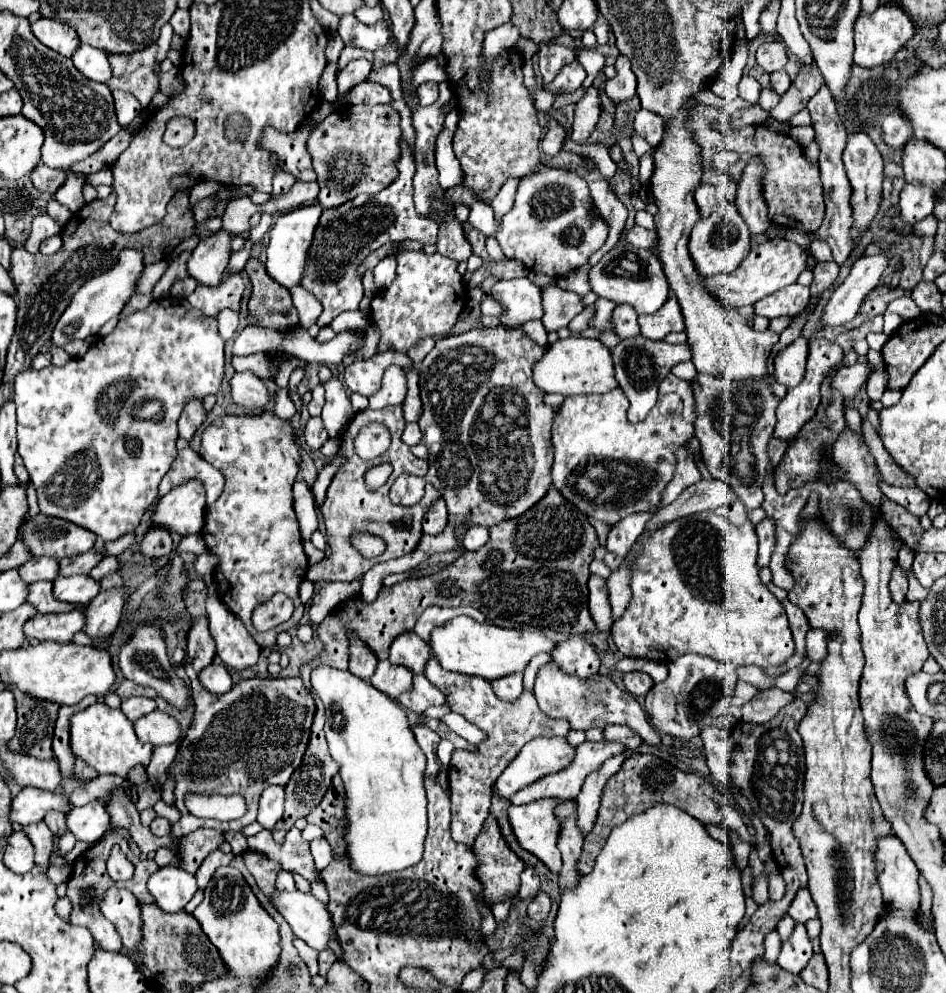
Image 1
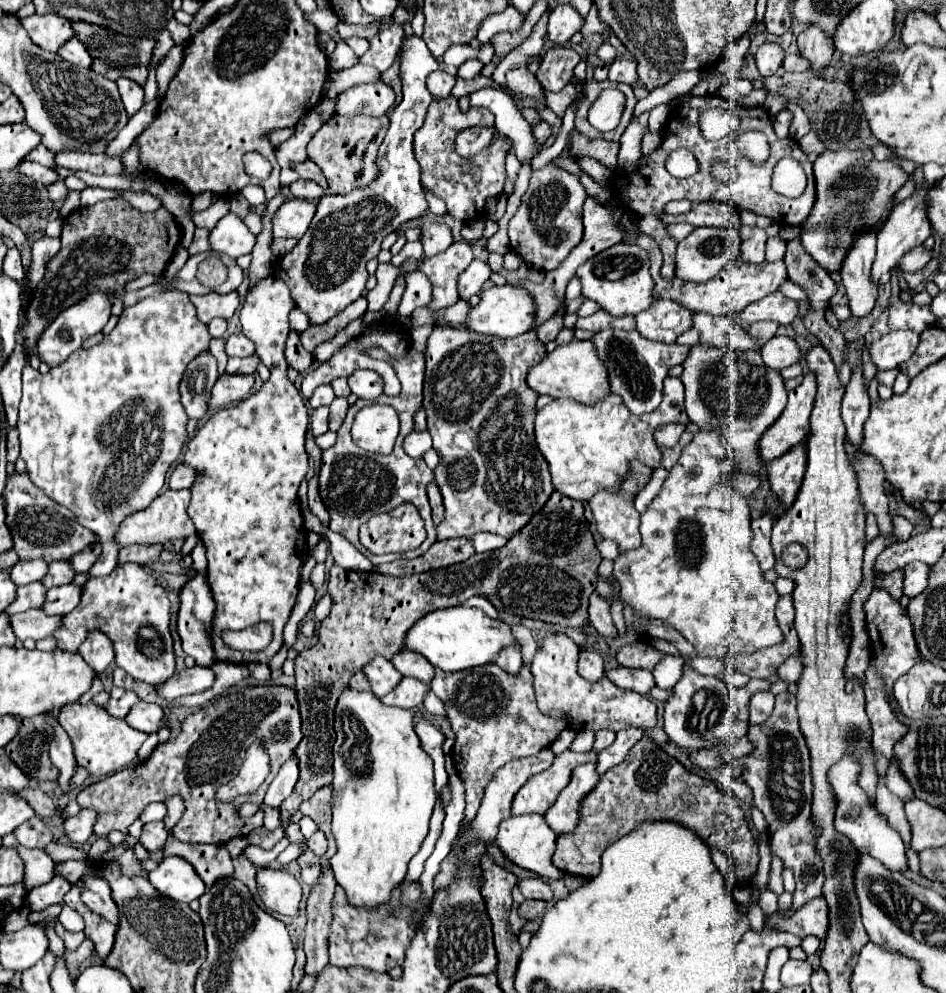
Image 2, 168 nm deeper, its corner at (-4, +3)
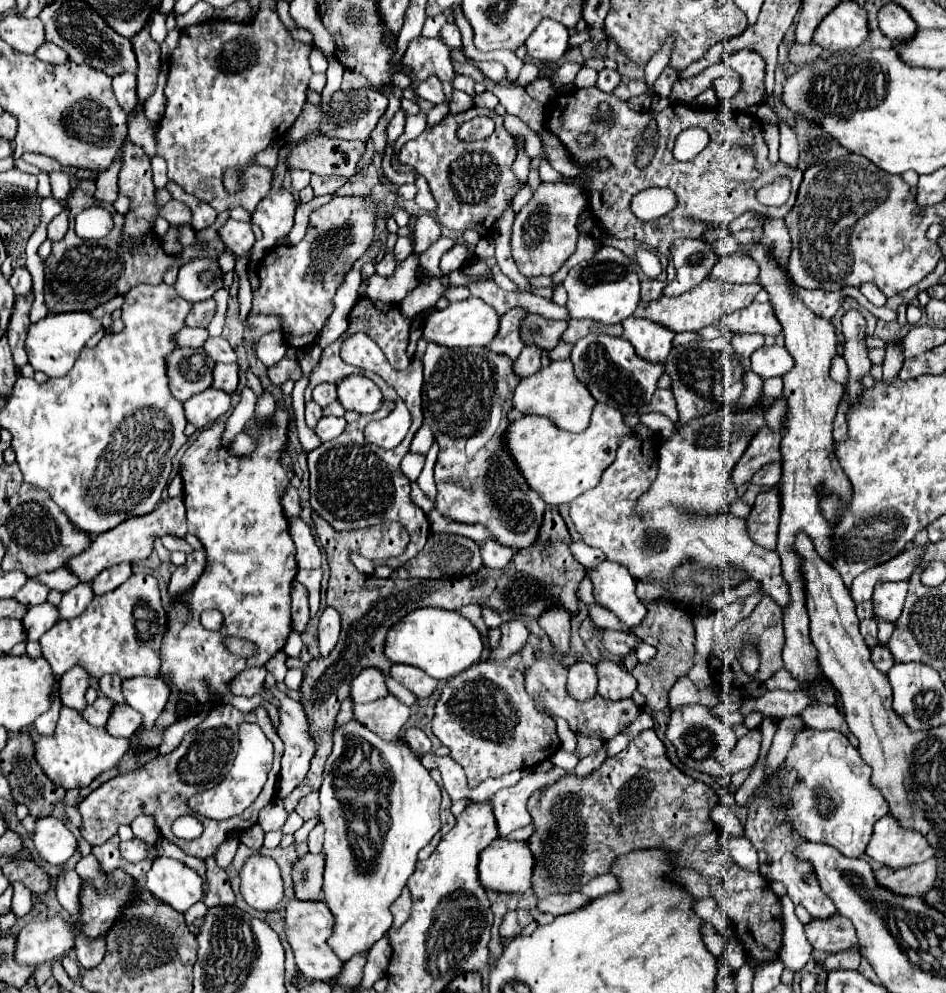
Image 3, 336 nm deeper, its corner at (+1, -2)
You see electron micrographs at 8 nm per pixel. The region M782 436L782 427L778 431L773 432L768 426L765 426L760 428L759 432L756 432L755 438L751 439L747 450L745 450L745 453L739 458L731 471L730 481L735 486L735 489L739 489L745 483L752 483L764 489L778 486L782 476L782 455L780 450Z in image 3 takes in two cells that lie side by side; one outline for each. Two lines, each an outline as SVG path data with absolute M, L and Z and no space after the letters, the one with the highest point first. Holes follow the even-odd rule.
M765 426L760 428L759 432L756 432L755 438L751 439L747 450L745 450L745 453L739 458L731 471L730 481L735 486L735 489L739 489L745 483L750 483L753 475L763 465L782 460L780 450L782 436L782 427L773 432L768 426Z
M771 462L763 465L757 473L753 475L750 483L768 489L778 486L782 476L782 462Z

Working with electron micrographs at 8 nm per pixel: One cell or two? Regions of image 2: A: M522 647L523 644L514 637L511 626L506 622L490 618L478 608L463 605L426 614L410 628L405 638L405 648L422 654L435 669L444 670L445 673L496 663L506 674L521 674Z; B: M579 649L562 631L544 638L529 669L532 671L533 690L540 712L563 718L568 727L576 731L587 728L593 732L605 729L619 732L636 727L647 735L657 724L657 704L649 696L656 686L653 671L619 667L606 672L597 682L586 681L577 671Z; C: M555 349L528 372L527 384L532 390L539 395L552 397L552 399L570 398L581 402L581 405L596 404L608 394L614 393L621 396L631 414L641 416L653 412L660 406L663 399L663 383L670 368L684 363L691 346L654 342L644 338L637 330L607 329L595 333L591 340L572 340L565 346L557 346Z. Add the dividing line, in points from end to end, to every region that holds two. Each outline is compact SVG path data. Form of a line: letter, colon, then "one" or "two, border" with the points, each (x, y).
A: two, border (520, 649), (507, 645), (497, 654), (495, 662)
B: two, border (605, 676), (619, 687), (638, 691), (648, 696)
C: two, border (593, 339), (592, 343), (595, 346), (597, 355), (607, 370), (608, 384), (611, 392)

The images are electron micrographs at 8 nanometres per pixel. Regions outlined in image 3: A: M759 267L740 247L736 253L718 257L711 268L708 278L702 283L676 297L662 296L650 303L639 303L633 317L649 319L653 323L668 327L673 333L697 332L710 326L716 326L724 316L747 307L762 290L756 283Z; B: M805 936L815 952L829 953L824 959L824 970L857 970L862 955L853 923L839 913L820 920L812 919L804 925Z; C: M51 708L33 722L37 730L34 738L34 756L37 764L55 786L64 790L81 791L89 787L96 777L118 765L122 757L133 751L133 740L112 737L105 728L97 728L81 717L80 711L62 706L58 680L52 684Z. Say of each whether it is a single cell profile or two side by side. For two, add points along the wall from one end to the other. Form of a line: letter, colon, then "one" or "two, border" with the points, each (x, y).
A: two, border (708, 278), (738, 284), (755, 282)
B: two, border (859, 950), (832, 951), (829, 954)
C: two, border (62, 706), (53, 732), (51, 734), (37, 734)

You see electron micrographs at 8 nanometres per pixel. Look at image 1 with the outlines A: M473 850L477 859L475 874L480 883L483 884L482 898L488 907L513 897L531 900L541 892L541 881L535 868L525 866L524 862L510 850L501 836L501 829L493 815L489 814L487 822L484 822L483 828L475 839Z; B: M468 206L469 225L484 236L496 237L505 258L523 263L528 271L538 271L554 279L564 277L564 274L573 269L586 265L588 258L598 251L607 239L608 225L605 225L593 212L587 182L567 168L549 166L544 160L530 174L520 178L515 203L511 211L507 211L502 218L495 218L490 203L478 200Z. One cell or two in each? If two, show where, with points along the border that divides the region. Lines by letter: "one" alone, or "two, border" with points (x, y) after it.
A: two, border (525, 866), (519, 874), (516, 897)
B: one

